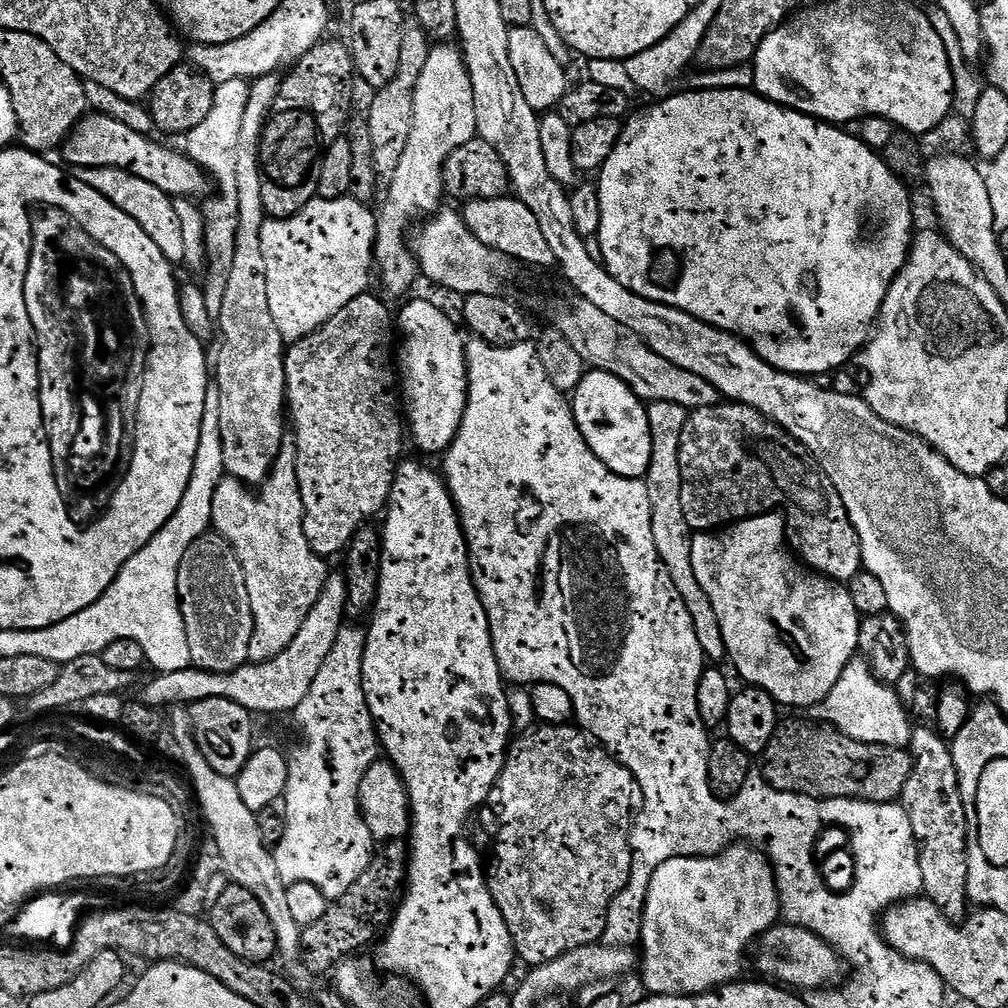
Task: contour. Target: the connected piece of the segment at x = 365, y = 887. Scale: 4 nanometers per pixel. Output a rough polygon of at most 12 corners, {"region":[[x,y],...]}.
{"region":[[381,843],[362,878],[303,929],[313,974],[371,945],[408,879],[410,848]]}

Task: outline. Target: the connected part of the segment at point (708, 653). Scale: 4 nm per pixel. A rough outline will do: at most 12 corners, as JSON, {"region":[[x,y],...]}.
{"region":[[651,403],[651,529],[705,657],[727,657],[682,507],[688,410]]}

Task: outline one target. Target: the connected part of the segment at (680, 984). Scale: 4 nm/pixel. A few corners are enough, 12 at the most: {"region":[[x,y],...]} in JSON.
{"region":[[737,842],[647,877],[654,996],[741,979],[777,923],[771,860]]}

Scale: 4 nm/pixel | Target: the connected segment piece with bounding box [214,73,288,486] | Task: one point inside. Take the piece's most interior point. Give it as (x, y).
(250, 378)

